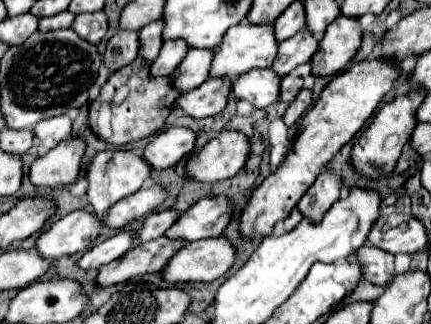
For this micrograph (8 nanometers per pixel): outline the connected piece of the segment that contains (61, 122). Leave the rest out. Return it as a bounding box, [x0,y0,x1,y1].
[33,116,73,148]

